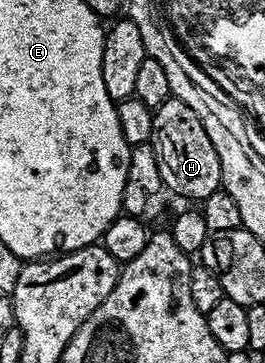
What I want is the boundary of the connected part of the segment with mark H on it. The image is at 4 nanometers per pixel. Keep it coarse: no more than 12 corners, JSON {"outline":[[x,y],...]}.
{"outline":[[169,96],[149,144],[163,186],[195,203],[222,189],[196,111]]}

